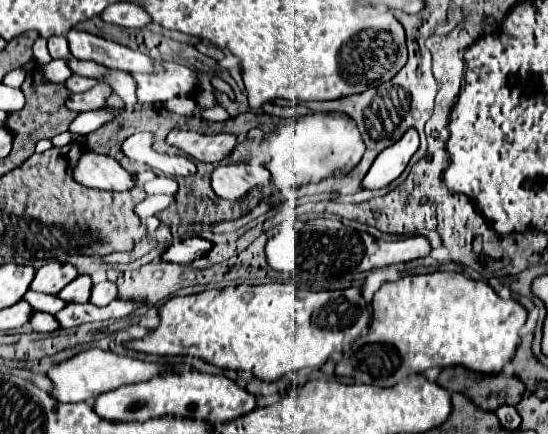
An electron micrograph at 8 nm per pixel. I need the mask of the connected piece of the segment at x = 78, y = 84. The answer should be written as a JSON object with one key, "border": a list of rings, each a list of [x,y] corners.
{"border":[[[71,76],[65,80],[65,86],[69,92],[85,92],[93,88],[99,80],[97,78],[85,78],[85,76]]]}

